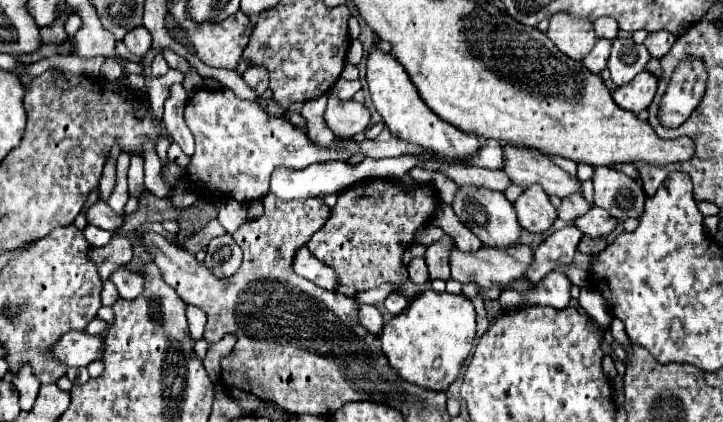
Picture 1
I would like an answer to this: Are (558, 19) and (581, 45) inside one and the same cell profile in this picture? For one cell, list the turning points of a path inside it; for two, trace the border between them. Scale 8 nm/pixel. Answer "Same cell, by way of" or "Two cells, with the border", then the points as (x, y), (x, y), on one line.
Same cell, by way of (571, 34)

